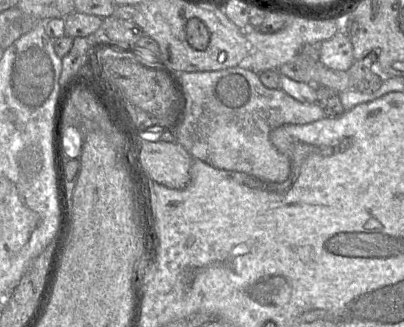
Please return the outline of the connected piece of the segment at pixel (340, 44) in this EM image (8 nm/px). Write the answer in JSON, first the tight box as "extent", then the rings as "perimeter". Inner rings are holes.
{"extent":[319,30,354,71],"perimeter":[[[343,30],[321,43],[319,62],[323,66],[332,70],[348,71],[354,61],[351,41]]]}

